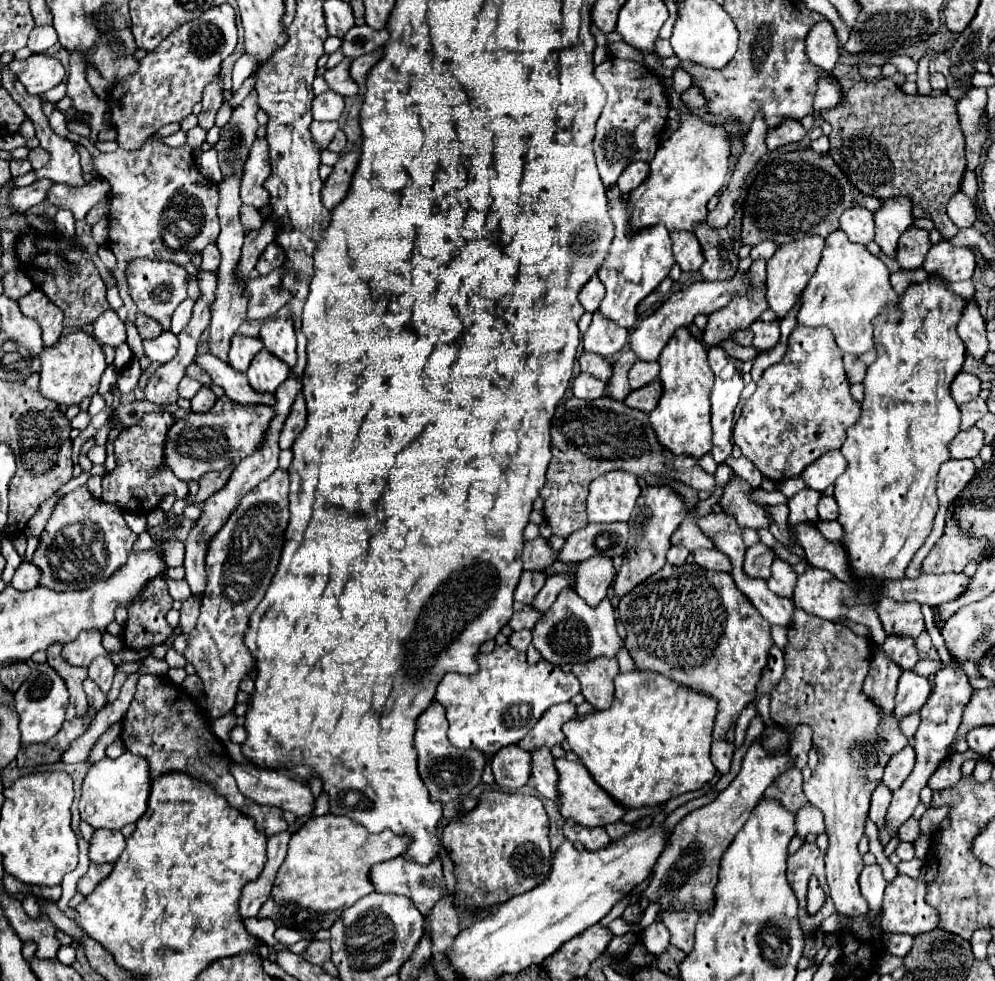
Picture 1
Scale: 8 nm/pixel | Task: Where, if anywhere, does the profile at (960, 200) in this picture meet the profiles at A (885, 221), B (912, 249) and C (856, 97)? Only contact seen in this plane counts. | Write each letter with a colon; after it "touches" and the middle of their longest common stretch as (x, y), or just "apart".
A: apart
B: apart
C: touches (946, 211)

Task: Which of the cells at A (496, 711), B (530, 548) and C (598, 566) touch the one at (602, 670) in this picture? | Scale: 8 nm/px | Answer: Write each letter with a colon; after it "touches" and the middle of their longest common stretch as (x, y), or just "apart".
A: touches (574, 674)
B: apart
C: apart

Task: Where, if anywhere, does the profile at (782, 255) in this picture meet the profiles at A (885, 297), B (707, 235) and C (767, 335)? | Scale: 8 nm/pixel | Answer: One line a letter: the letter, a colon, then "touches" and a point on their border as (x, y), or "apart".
A: touches (816, 267)
B: apart
C: touches (775, 314)

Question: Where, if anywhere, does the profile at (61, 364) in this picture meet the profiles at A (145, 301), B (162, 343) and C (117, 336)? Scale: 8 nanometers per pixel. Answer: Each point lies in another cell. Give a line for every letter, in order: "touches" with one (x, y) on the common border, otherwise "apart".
A: apart
B: apart
C: touches (97, 340)

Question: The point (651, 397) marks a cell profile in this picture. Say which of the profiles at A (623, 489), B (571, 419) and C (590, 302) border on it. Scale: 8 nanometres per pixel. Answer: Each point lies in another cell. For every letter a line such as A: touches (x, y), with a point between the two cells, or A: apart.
A: apart
B: touches (634, 408)
C: apart

